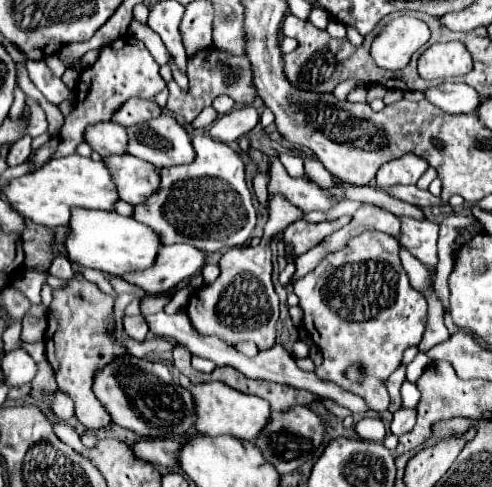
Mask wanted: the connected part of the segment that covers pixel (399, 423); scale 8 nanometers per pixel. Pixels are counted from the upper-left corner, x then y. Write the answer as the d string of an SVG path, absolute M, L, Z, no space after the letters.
M402 407L402 409L398 409L398 411L394 413L392 423L390 423L390 431L400 437L400 435L408 433L408 431L414 427L414 423L416 423L416 409L406 409L406 407Z

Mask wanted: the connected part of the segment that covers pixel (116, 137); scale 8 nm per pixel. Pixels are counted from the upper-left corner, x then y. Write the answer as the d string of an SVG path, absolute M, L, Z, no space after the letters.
M98 121L84 131L84 141L102 157L126 153L126 139L126 129L114 121Z

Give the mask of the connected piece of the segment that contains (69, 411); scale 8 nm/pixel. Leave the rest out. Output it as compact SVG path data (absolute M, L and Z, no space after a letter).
M60 389L52 391L50 401L52 401L54 413L56 413L62 421L68 421L68 419L74 415L74 401L72 401L68 395L64 395Z

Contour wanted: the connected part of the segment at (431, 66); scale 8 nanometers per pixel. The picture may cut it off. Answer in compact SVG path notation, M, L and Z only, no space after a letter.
M456 41L434 43L418 59L418 73L426 81L466 75L470 71L472 71L470 53L464 45L460 45Z

